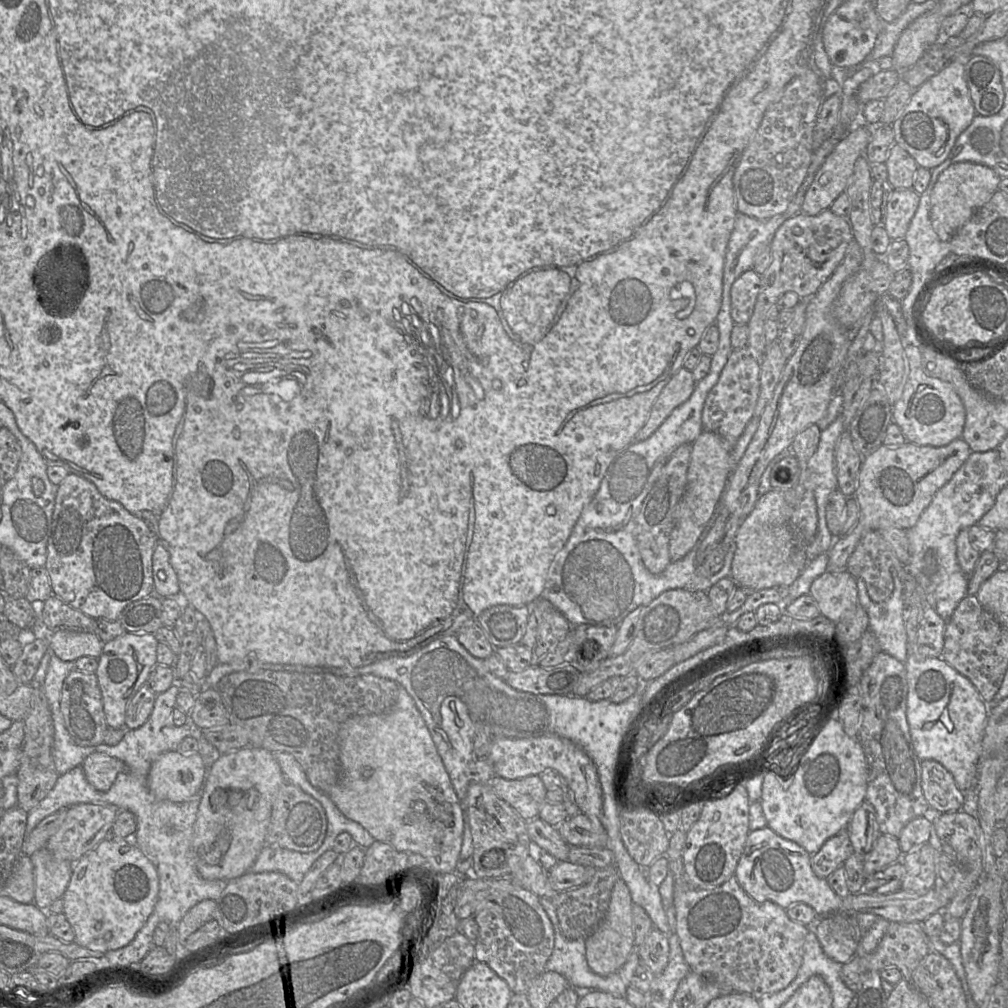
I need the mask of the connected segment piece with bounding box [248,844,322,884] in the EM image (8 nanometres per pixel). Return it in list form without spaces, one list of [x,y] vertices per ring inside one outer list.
[[[266,844],[248,872],[280,872],[299,884],[321,855],[316,851],[302,853]]]

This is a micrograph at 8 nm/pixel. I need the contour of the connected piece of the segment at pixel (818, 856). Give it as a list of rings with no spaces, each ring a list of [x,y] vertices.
[[[843,830],[829,838],[817,853],[810,856],[812,869],[818,877],[827,879],[852,852],[848,832]]]

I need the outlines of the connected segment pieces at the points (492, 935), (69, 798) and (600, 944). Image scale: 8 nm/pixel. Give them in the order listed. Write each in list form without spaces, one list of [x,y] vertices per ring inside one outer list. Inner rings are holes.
[[[513,884],[513,886],[507,888],[507,889],[498,889],[496,892],[492,892],[490,895],[488,895],[477,907],[473,919],[478,925],[478,936],[477,939],[474,942],[475,946],[475,961],[480,961],[483,963],[486,963],[500,978],[502,978],[509,986],[512,993],[524,993],[526,994],[529,986],[533,982],[533,980],[539,976],[541,973],[543,973],[546,969],[546,964],[548,959],[550,958],[553,948],[554,948],[554,929],[553,925],[551,923],[551,920],[549,919],[549,916],[547,915],[546,911],[542,907],[539,901],[539,897],[529,890],[521,887],[520,885]]]
[[[81,767],[58,776],[48,795],[27,815],[27,834],[44,818],[59,810],[82,803],[102,805],[107,791],[95,789],[85,778]]]
[[[622,879],[615,883],[608,910],[597,929],[585,939],[586,960],[589,967],[597,974],[607,976],[618,971],[634,950],[634,931],[632,902],[629,888]]]

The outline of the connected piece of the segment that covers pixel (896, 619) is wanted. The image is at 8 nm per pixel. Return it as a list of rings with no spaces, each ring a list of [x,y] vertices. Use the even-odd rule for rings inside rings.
[[[894,567],[891,569],[894,581],[892,594],[883,602],[873,601],[861,578],[855,578],[858,605],[868,614],[868,630],[877,638],[882,651],[905,663],[908,656],[907,634],[903,621],[903,584]]]

